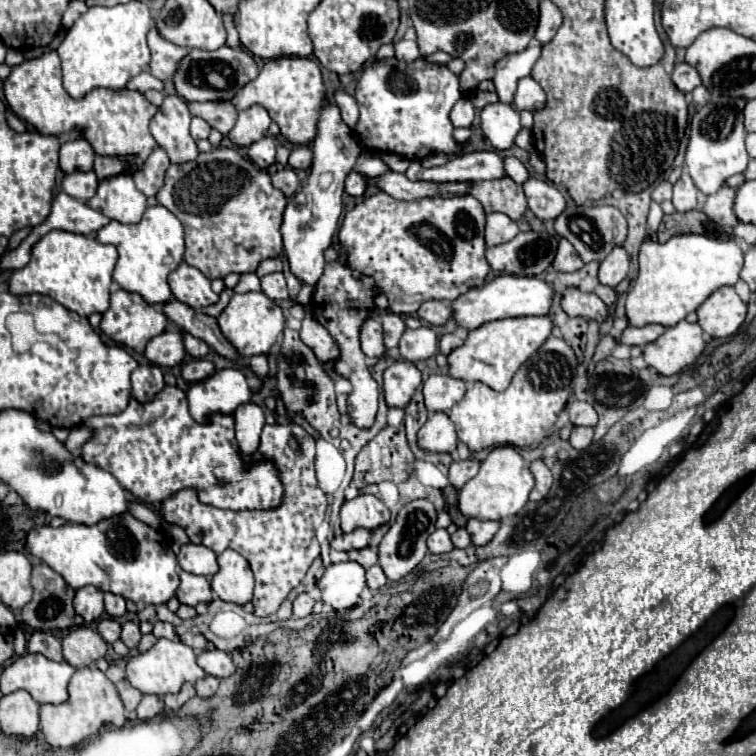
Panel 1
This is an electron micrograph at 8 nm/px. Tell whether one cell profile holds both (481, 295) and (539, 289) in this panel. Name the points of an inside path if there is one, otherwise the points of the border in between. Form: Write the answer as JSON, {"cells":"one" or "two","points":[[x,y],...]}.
{"cells":"one","points":[[537,291]]}

